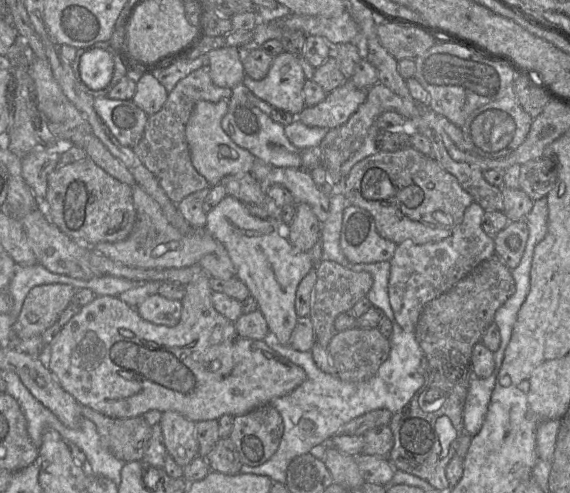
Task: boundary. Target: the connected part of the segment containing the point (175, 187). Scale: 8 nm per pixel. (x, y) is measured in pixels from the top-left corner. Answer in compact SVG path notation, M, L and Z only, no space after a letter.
M209 67L191 72L180 80L170 93L163 107L155 114L148 116L144 133L140 141L133 147L133 152L140 162L156 177L172 203L178 204L182 199L208 187L206 179L193 167L189 147L186 140L186 123L195 104L199 101L218 102L229 99L232 89L214 85Z

